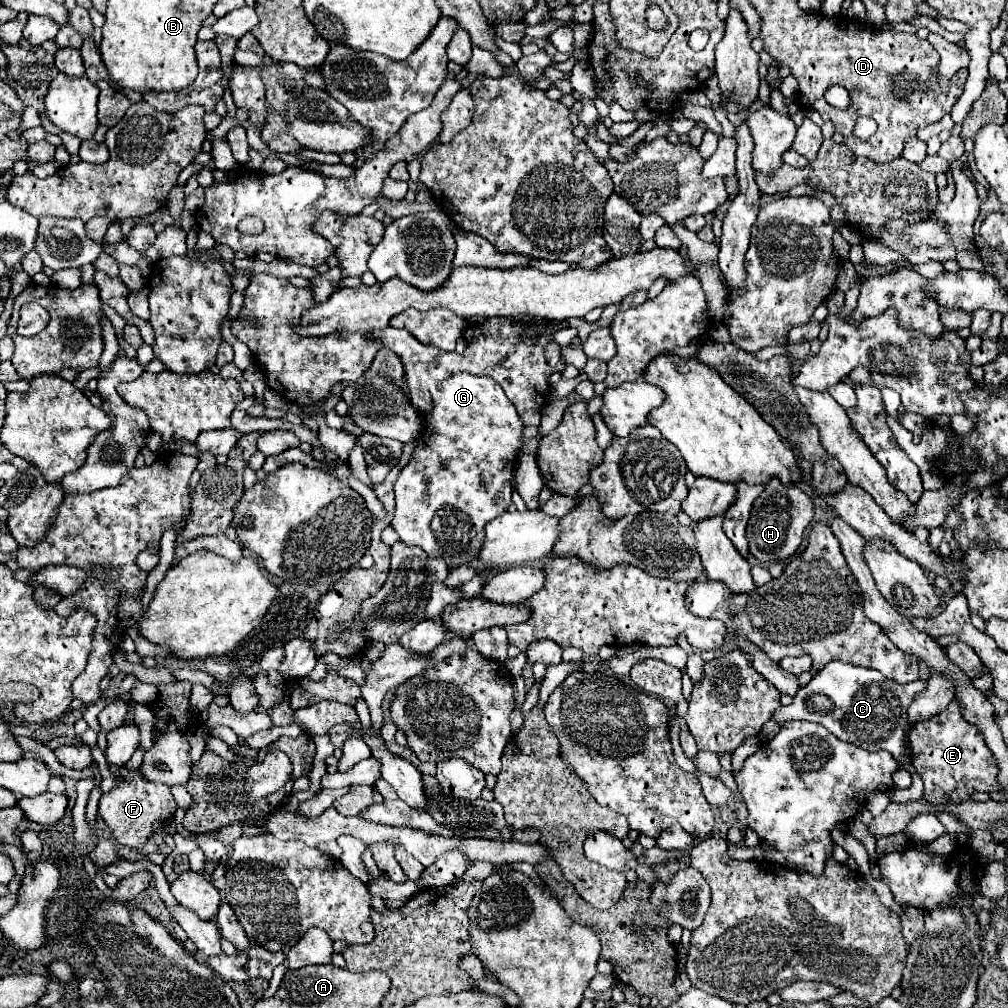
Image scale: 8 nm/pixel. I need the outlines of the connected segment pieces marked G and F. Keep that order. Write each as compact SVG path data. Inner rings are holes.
M455 374L433 386L431 396L433 410L425 416L425 432L414 441L411 460L395 482L397 508L391 526L409 546L421 546L431 558L441 558L449 568L457 568L477 558L485 536L485 524L503 514L511 504L513 470L521 448L523 422L503 388L489 376Z
M111 768L111 772L117 776L117 786L109 792L109 794L103 794L101 800L99 800L99 816L105 820L105 824L111 828L113 832L113 838L127 846L127 848L143 848L143 844L147 842L147 838L153 834L153 828L155 824L159 822L165 822L167 818L171 818L177 810L177 804L169 792L169 786L165 784L149 784L143 774L139 774L139 770L127 770L127 768Z

